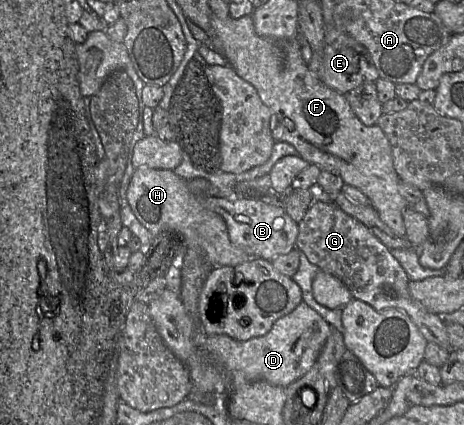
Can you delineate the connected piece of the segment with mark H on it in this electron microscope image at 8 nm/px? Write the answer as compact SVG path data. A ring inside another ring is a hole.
M149 167L136 168L135 171L133 172L130 184L127 189L127 200L133 213L135 214L137 219L140 221L140 223L144 225L150 231L153 237L161 233L177 233L180 236L180 239L183 242L183 246L186 249L192 249L198 252L199 254L201 254L211 264L212 267L222 267L222 266L235 267L239 264L242 264L250 260L251 258L259 258L259 257L250 257L244 251L242 251L241 249L233 245L233 243L231 242L229 238L227 225L224 218L220 214L216 213L213 210L210 210L209 208L205 207L201 203L204 199L208 197L216 197L216 196L220 196L220 191L215 186L213 186L208 180L204 178L195 178L195 179L187 181L187 180L182 179L178 175L176 175L173 170L154 169L154 168L149 168Z

